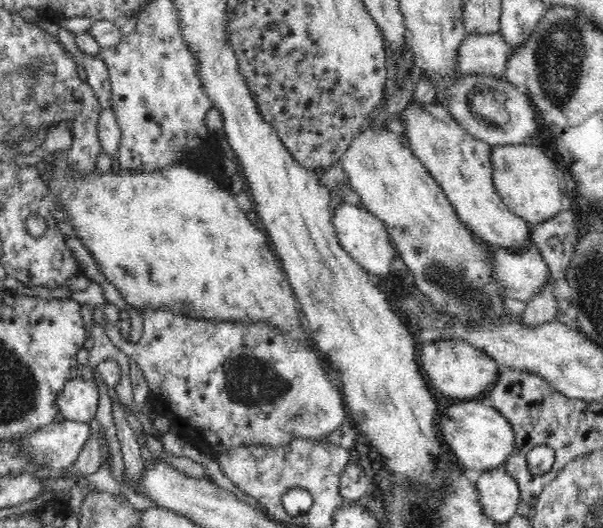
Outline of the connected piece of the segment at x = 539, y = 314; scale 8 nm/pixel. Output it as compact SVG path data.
M552 276L528 301L520 322L528 327L538 327L556 319L559 299L556 298L556 278Z

